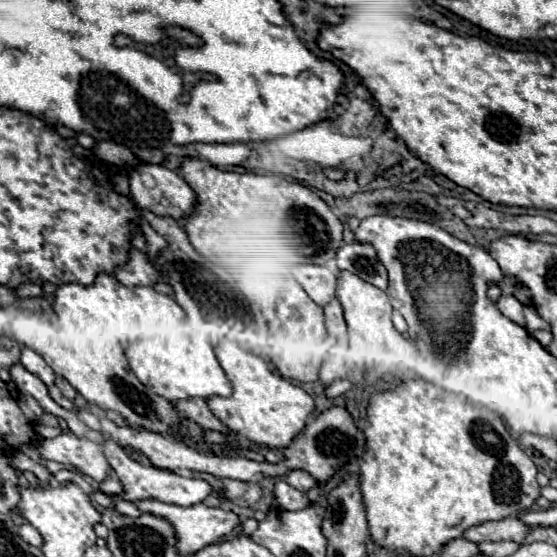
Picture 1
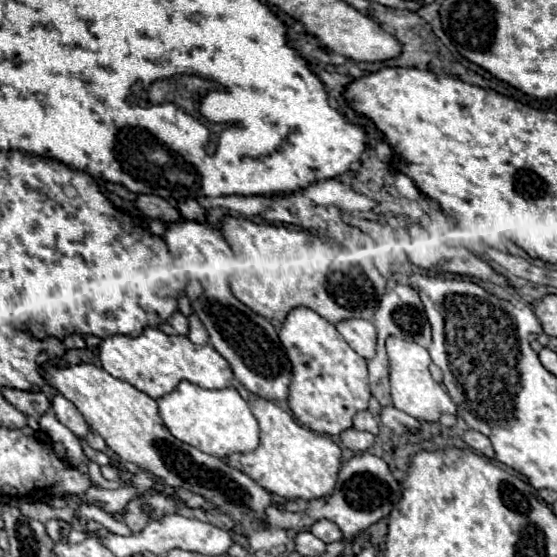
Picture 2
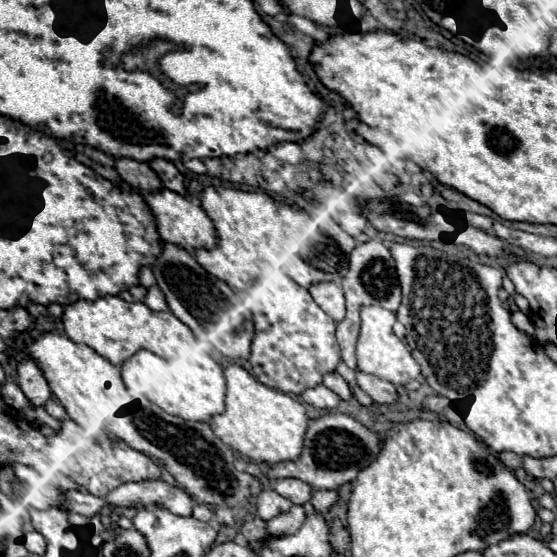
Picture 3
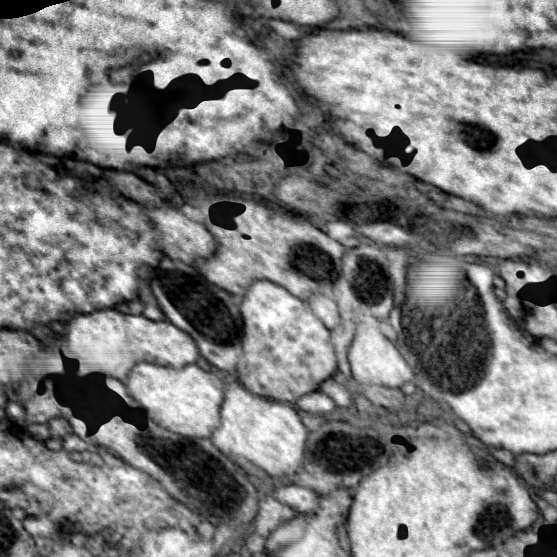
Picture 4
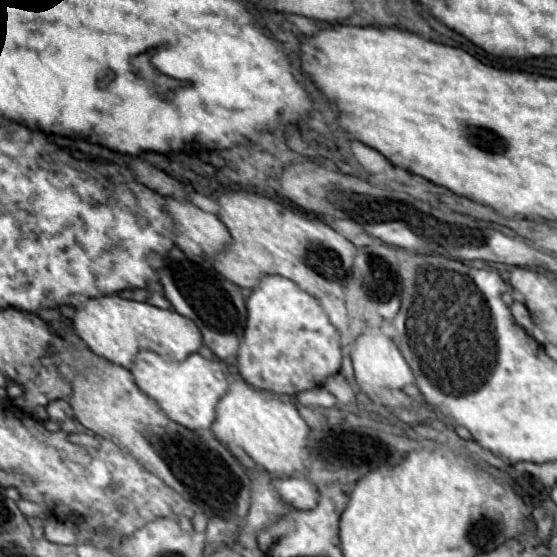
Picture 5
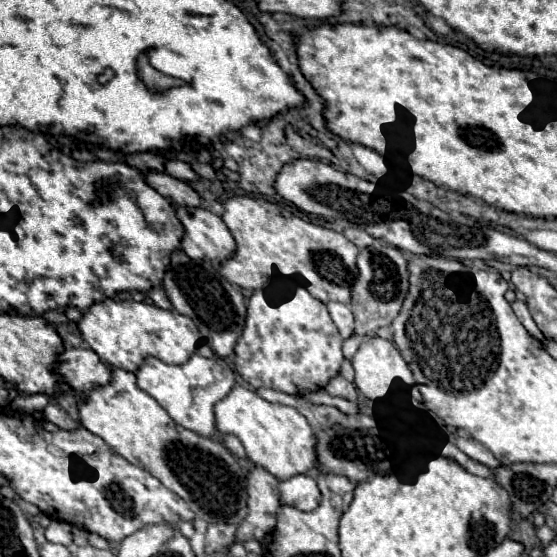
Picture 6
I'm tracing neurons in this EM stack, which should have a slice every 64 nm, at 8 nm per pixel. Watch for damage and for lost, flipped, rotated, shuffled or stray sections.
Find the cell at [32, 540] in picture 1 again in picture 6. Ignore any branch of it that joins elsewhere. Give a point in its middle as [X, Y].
[55, 555]

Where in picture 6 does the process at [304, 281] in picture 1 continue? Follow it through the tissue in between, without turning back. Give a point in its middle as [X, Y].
[343, 318]

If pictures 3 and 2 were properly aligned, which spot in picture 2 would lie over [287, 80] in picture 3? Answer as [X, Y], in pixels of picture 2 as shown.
[315, 116]

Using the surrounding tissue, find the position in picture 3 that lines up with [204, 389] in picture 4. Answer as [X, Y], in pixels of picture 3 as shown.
[208, 376]

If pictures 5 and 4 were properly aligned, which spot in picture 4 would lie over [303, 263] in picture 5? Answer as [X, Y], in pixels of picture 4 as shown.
[295, 268]

